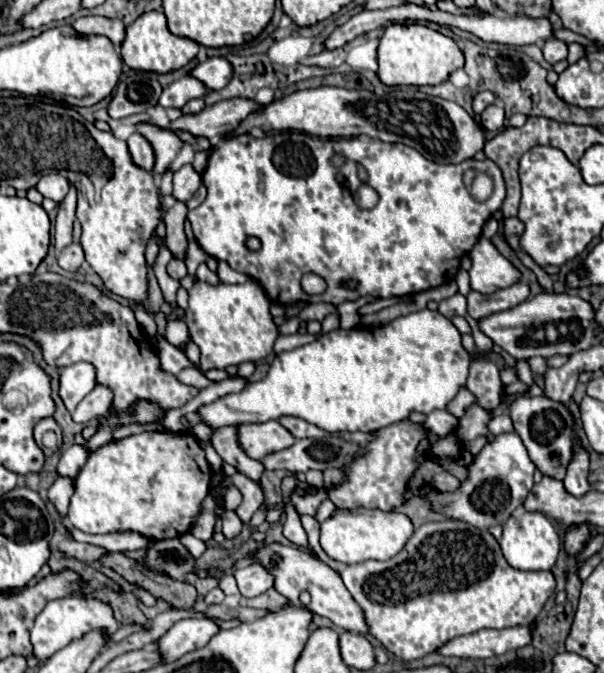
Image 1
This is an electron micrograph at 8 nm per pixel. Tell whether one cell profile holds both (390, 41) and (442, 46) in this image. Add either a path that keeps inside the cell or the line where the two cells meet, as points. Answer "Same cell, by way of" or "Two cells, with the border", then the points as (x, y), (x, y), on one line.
Same cell, by way of (417, 43)

